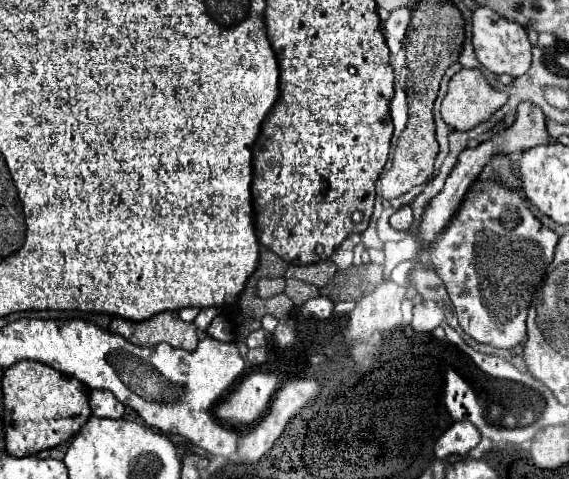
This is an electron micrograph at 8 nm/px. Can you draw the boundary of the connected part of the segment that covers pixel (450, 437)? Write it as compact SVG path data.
M455 421L435 443L435 457L467 455L481 441L481 431L471 421Z

